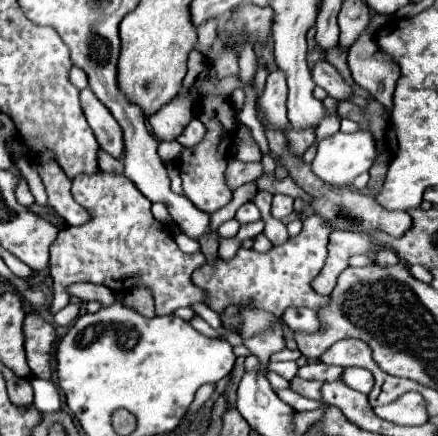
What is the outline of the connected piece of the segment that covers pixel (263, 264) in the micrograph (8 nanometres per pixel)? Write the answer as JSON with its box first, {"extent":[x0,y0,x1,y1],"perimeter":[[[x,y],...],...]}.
{"extent":[191,214,331,334],"perimeter":[[[317,214],[307,216],[303,220],[303,230],[289,238],[287,242],[273,246],[269,252],[257,252],[257,250],[245,250],[239,248],[237,254],[231,260],[215,258],[215,262],[207,262],[201,268],[197,268],[191,276],[193,284],[205,290],[205,304],[215,310],[221,316],[221,322],[227,330],[233,330],[241,334],[243,316],[225,316],[225,308],[231,304],[237,304],[241,310],[245,308],[257,308],[271,312],[273,316],[283,316],[283,312],[291,306],[295,308],[311,308],[319,310],[329,304],[329,296],[321,296],[311,288],[313,278],[321,272],[325,260],[327,260],[327,240],[331,234],[331,226],[325,224],[325,220]]]}

